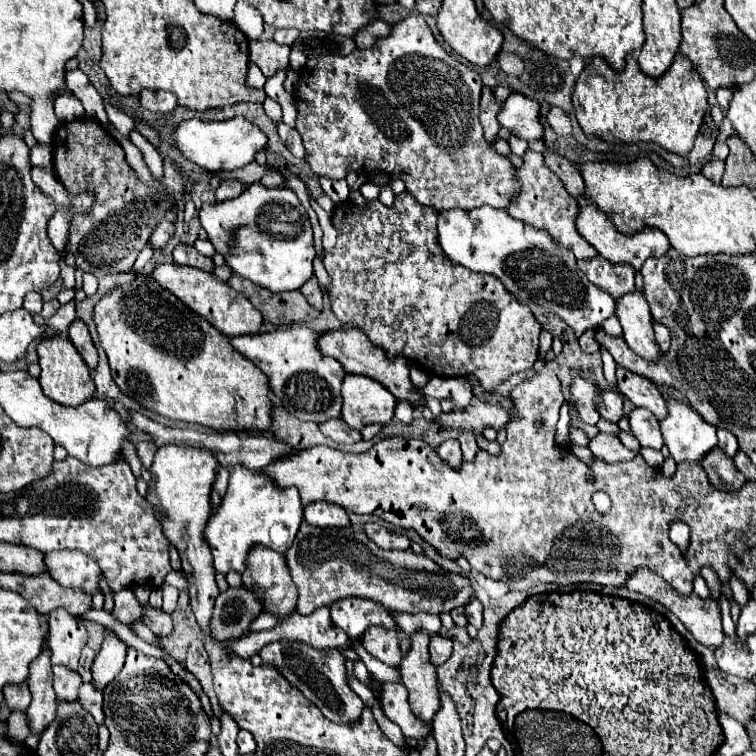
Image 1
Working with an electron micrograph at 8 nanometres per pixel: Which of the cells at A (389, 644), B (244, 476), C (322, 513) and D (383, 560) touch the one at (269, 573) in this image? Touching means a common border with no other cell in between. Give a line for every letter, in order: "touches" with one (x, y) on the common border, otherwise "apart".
A: apart
B: touches (261, 546)
C: apart
D: touches (292, 580)

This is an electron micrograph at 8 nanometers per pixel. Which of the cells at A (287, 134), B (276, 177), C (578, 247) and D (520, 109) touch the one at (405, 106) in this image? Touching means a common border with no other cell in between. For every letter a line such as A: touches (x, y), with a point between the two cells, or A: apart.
A: touches (302, 142)
B: apart
C: touches (517, 191)
D: apart

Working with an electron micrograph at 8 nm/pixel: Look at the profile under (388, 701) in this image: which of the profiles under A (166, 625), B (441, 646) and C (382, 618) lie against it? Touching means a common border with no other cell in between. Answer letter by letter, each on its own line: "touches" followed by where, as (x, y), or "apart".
A: apart
B: apart
C: apart

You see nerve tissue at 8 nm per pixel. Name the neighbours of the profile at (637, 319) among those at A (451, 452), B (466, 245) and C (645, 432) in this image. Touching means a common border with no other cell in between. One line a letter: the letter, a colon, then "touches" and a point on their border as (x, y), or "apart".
A: apart
B: touches (615, 306)
C: apart

